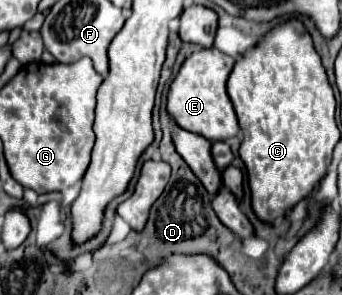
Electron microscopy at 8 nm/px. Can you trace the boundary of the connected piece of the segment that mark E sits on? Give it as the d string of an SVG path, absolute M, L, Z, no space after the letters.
M200 48L184 60L168 92L168 112L172 114L172 118L180 128L196 132L208 138L210 142L228 140L240 132L232 102L226 94L226 80L232 68L234 68L234 58L222 54L216 48Z

